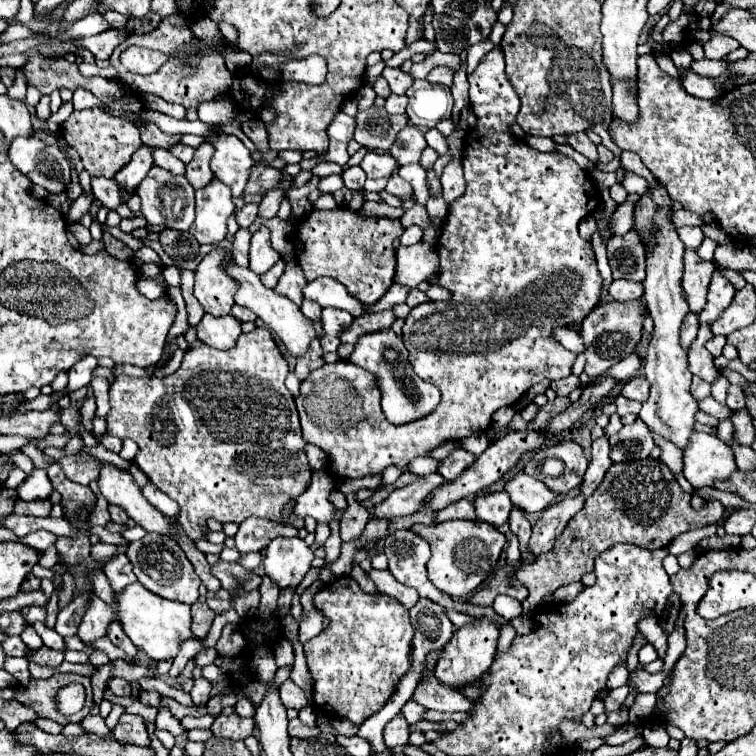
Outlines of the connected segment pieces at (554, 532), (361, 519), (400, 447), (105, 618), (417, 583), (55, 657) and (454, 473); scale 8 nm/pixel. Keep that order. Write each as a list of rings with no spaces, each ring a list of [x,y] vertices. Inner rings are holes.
[[[568,496],[560,502],[556,502],[554,506],[548,506],[542,516],[538,518],[538,522],[532,526],[532,536],[528,542],[528,552],[538,558],[540,554],[552,550],[552,544],[556,542],[556,538],[562,534],[562,530],[566,528],[568,520],[582,510],[584,500],[580,496]]]
[[[346,508],[342,520],[340,520],[340,538],[342,542],[348,542],[352,538],[358,538],[362,532],[364,532],[364,526],[366,522],[370,520],[370,514],[366,508]]]
[[[496,46],[494,50],[490,50],[482,62],[478,64],[478,68],[468,76],[468,82],[470,82],[470,108],[472,112],[476,114],[478,122],[476,126],[468,132],[468,138],[466,138],[466,144],[464,144],[464,154],[462,154],[462,166],[464,166],[464,178],[466,178],[466,192],[460,200],[452,202],[450,208],[448,208],[448,216],[446,216],[446,222],[442,226],[442,232],[440,232],[440,238],[438,238],[438,254],[440,254],[440,270],[428,278],[430,284],[438,282],[438,286],[444,286],[452,292],[452,298],[448,302],[426,302],[426,304],[420,304],[416,308],[412,308],[410,316],[406,318],[406,324],[404,324],[404,346],[408,348],[410,352],[410,362],[412,362],[412,368],[414,372],[420,376],[420,378],[426,378],[426,382],[434,384],[440,388],[442,392],[442,402],[438,404],[438,408],[428,414],[426,418],[422,420],[416,420],[416,422],[410,422],[410,424],[404,424],[404,426],[394,426],[390,424],[384,414],[382,414],[382,408],[380,408],[380,392],[376,388],[376,380],[370,372],[358,368],[356,364],[348,362],[348,360],[338,360],[334,364],[324,364],[322,368],[314,370],[302,384],[300,384],[300,398],[296,400],[296,406],[298,406],[298,414],[300,414],[300,424],[302,424],[302,436],[308,444],[316,444],[320,446],[328,460],[330,460],[330,474],[338,480],[362,480],[366,476],[374,476],[374,474],[382,474],[384,468],[388,466],[396,466],[400,468],[402,472],[408,472],[408,464],[410,460],[418,458],[418,456],[428,456],[432,450],[436,450],[438,446],[442,446],[444,442],[448,440],[462,440],[462,438],[468,438],[472,434],[480,434],[480,432],[486,432],[492,424],[492,414],[498,410],[498,408],[504,408],[504,406],[512,406],[514,402],[518,402],[534,384],[542,382],[544,378],[548,380],[562,380],[566,376],[570,376],[570,368],[572,368],[572,362],[576,358],[576,354],[564,350],[552,336],[552,328],[558,328],[558,326],[574,326],[576,330],[580,328],[580,322],[584,320],[584,316],[596,308],[598,304],[598,296],[600,296],[600,288],[602,288],[602,278],[596,270],[596,258],[594,258],[594,250],[592,250],[592,244],[582,240],[578,236],[578,222],[592,214],[598,206],[600,206],[600,192],[596,188],[596,184],[592,182],[592,178],[588,176],[588,172],[584,172],[572,158],[560,154],[560,152],[538,152],[534,148],[530,148],[526,142],[522,140],[516,140],[512,134],[510,134],[510,124],[514,122],[518,110],[520,110],[520,100],[518,100],[518,94],[514,92],[512,84],[506,80],[506,74],[504,74],[504,56],[502,56],[502,50]]]
[[[92,596],[92,602],[78,626],[78,638],[86,644],[92,644],[108,634],[108,624],[112,624],[114,612],[106,602],[102,602],[98,596]]]
[[[396,530],[392,536],[384,538],[384,544],[388,570],[398,582],[416,588],[420,596],[436,600],[446,608],[454,606],[454,600],[428,580],[426,562],[430,560],[430,546],[424,538],[416,536],[412,530]]]
[[[45,646],[28,657],[29,661],[34,661],[40,665],[57,667],[64,661],[64,653],[51,650]]]
[[[454,450],[448,458],[442,460],[438,472],[444,476],[444,480],[452,482],[452,480],[456,480],[466,468],[470,468],[474,462],[476,462],[476,456],[474,456],[472,452],[466,452],[466,450]]]

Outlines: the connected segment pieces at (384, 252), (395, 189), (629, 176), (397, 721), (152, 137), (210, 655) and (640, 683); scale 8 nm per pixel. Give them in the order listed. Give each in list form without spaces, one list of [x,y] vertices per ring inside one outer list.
[[[344,208],[312,210],[308,218],[298,224],[296,258],[306,280],[332,276],[346,286],[346,290],[364,304],[376,304],[392,286],[396,274],[396,256],[392,242],[404,234],[400,220],[388,218],[360,218],[356,212]]]
[[[394,174],[394,176],[388,180],[388,184],[386,184],[386,192],[404,198],[404,196],[412,194],[414,190],[412,190],[412,186],[410,186],[406,180],[402,180],[398,174]]]
[[[624,170],[624,178],[622,178],[620,184],[626,188],[628,194],[640,194],[642,196],[648,190],[646,180],[640,178],[640,176],[636,176],[636,174],[632,174],[632,172],[628,172],[628,170]]]
[[[398,714],[394,720],[390,720],[384,728],[384,742],[388,748],[396,748],[396,746],[404,746],[408,744],[410,732],[408,732],[408,722],[402,714]]]
[[[148,124],[142,130],[142,142],[146,146],[160,146],[160,148],[170,148],[172,144],[180,142],[180,136],[168,136],[162,130],[158,130],[154,124]]]
[[[202,648],[202,650],[196,654],[196,662],[198,662],[198,666],[216,664],[216,660],[218,660],[218,654],[216,654],[216,650],[214,650],[214,648],[210,648],[210,650]]]
[[[636,670],[632,674],[632,682],[640,692],[658,692],[658,688],[662,686],[662,680],[666,678],[666,672],[658,672],[658,674],[648,674],[642,670]]]

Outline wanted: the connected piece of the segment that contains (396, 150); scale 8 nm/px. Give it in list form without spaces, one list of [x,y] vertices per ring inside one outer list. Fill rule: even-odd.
[[[406,126],[396,136],[396,142],[390,148],[390,154],[392,154],[392,158],[396,158],[396,162],[400,166],[406,166],[406,164],[420,162],[424,148],[426,148],[426,140],[424,140],[424,134],[420,132],[420,128]]]

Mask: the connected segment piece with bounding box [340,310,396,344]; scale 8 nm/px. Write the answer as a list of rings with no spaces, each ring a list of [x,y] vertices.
[[[384,310],[384,312],[376,312],[376,314],[366,314],[366,316],[360,316],[352,322],[352,326],[342,332],[340,340],[342,342],[350,342],[350,344],[356,344],[356,340],[368,332],[380,332],[380,330],[388,330],[392,328],[396,316],[392,314],[392,310]]]

